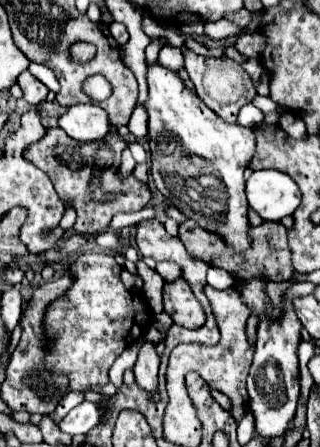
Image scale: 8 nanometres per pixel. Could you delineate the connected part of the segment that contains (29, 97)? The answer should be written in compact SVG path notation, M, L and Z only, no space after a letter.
M24 70L24 72L18 76L18 86L20 86L22 92L24 92L24 100L26 100L28 104L32 104L32 106L42 104L42 102L46 100L46 96L48 96L48 88L46 88L40 80L36 80L28 70Z

